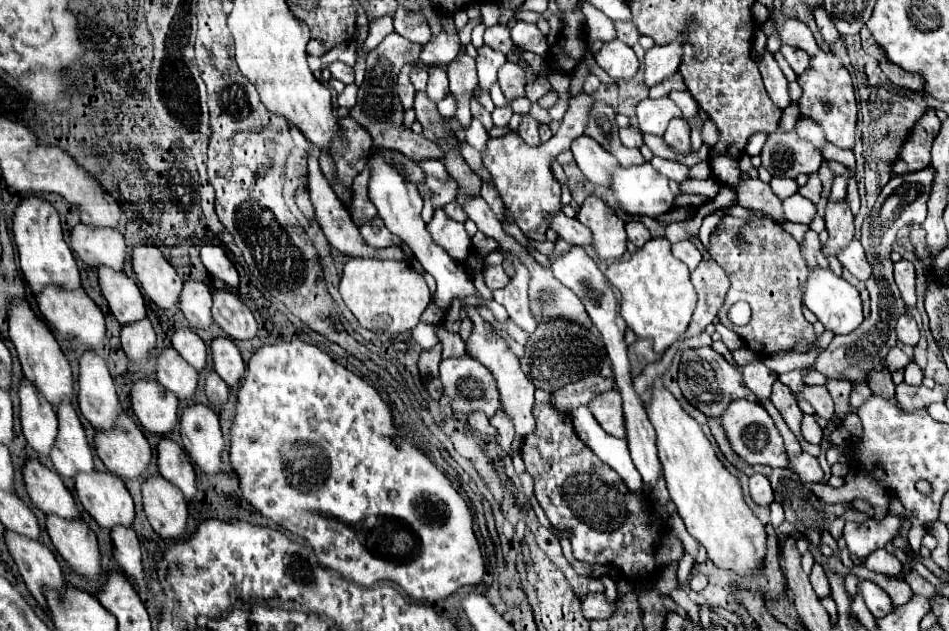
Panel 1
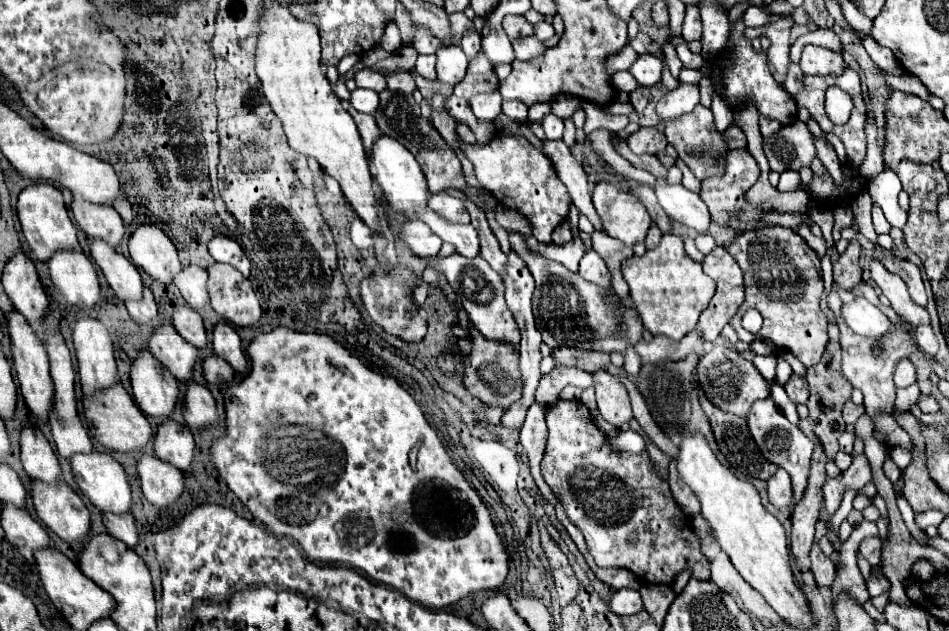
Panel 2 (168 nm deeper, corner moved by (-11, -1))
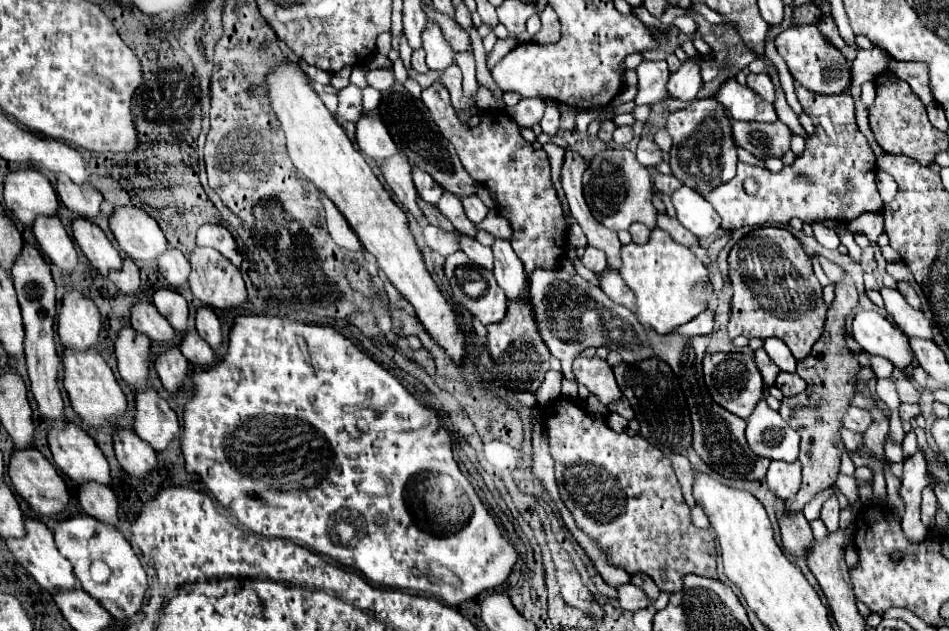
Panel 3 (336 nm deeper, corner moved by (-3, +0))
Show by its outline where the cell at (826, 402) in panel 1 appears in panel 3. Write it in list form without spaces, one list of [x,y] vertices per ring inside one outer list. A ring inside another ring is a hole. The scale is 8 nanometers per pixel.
[[[848,407],[846,415],[844,415],[844,427],[850,431],[864,433],[872,423],[874,423],[874,417],[868,411],[858,409],[858,407]]]

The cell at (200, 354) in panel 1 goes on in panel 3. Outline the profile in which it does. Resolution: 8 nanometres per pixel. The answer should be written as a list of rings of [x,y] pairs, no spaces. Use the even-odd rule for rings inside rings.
[[[158,289],[152,295],[152,301],[156,309],[168,319],[168,323],[184,333],[186,331],[186,321],[188,321],[188,305],[186,299],[176,291],[176,289]]]

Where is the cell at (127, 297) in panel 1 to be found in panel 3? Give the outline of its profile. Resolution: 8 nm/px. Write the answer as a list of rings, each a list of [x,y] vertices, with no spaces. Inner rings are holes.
[[[82,217],[74,219],[72,233],[82,253],[102,275],[108,275],[110,269],[120,269],[120,263],[122,263],[120,253],[114,249],[114,245],[108,241],[104,231],[94,221],[88,221]]]

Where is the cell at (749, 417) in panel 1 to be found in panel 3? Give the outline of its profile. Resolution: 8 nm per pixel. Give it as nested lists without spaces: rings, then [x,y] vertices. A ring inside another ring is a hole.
[[[765,388],[754,413],[746,419],[746,441],[750,449],[760,457],[792,463],[798,457],[800,435],[788,423],[784,423],[778,411],[766,405],[767,393],[768,388]]]

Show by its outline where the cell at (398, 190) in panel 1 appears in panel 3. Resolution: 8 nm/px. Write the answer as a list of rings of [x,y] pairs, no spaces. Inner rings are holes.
[[[364,111],[356,123],[356,143],[364,155],[374,161],[386,159],[388,155],[398,153],[388,129],[378,111]]]

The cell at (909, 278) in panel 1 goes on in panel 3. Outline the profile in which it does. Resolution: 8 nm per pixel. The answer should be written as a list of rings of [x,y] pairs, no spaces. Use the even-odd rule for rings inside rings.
[[[898,283],[898,291],[902,293],[902,297],[904,297],[914,309],[920,309],[920,297],[916,295],[916,291],[914,291],[908,283]]]

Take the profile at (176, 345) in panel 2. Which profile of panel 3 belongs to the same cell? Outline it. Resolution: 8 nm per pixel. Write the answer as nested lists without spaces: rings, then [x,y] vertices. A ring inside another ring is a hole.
[[[138,301],[132,305],[130,323],[136,331],[148,335],[152,341],[158,341],[160,345],[170,345],[176,335],[172,325],[148,301]]]

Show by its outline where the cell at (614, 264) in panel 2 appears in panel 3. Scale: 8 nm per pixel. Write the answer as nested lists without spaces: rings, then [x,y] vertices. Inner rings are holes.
[[[608,269],[608,271],[600,277],[600,287],[604,289],[604,293],[606,293],[612,301],[616,301],[616,303],[628,307],[630,311],[636,311],[636,303],[634,303],[632,291],[624,285],[622,277],[620,277],[616,271],[610,271],[610,269]]]

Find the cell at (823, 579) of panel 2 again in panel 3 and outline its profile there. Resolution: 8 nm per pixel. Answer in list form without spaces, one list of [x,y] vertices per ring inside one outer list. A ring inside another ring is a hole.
[[[778,511],[778,523],[782,531],[782,545],[792,555],[806,555],[808,545],[812,543],[812,531],[804,517],[804,513],[790,513],[790,511]]]

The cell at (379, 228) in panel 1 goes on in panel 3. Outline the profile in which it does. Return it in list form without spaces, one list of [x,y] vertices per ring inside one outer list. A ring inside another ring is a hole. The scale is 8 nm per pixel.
[[[426,225],[424,227],[424,237],[426,237],[426,245],[440,253],[440,255],[450,255],[450,253],[456,253],[460,251],[460,237],[462,233],[460,231],[444,231],[442,227],[434,227],[434,225]]]

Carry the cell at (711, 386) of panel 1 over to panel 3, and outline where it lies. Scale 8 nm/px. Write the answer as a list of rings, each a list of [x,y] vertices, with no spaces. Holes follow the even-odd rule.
[[[714,353],[704,357],[704,381],[712,399],[730,413],[748,419],[756,403],[762,399],[764,381],[756,367],[754,353]]]

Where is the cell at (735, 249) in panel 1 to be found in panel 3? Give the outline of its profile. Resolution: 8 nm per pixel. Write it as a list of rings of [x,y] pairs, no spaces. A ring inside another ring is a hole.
[[[762,227],[762,229],[748,233],[732,247],[728,255],[728,265],[730,265],[730,281],[734,289],[732,317],[728,323],[730,339],[738,335],[746,335],[750,339],[752,337],[758,337],[758,339],[778,337],[788,345],[788,349],[792,351],[796,359],[804,359],[824,331],[828,305],[822,299],[822,285],[812,273],[812,261],[804,253],[800,241],[786,229]]]

